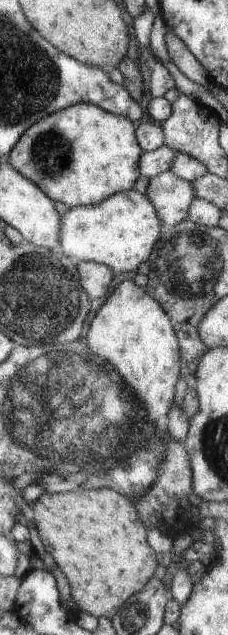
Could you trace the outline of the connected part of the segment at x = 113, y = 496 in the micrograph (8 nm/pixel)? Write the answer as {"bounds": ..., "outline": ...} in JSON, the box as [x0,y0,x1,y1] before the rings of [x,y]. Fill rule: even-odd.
{"bounds":[28,487,155,619],"outline":[[[107,487],[96,489],[75,489],[62,493],[43,491],[28,505],[29,518],[34,522],[44,552],[50,554],[58,569],[63,573],[70,588],[70,595],[79,610],[92,614],[96,618],[110,619],[118,608],[142,590],[155,572],[155,554],[145,542],[145,525],[137,518],[133,502],[122,493]]]}

